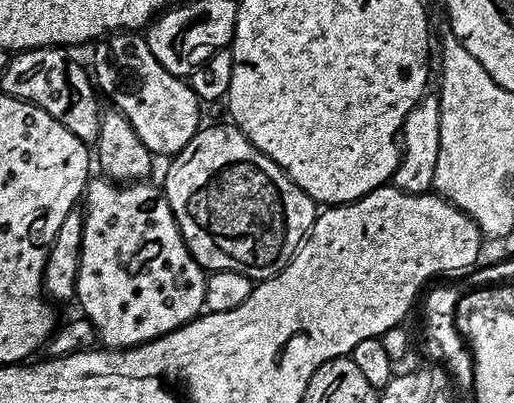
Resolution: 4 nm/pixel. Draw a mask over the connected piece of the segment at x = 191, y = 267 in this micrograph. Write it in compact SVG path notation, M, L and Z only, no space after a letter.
M108 178L90 179L85 185L83 193L83 246L79 258L79 274L77 275L76 303L81 303L84 319L87 319L97 327L98 341L106 348L134 348L137 344L145 344L148 340L159 338L179 326L194 320L202 315L205 307L205 277L206 269L198 264L197 259L191 254L179 226L175 222L175 214L165 197L164 187L153 185L153 182L114 182Z

